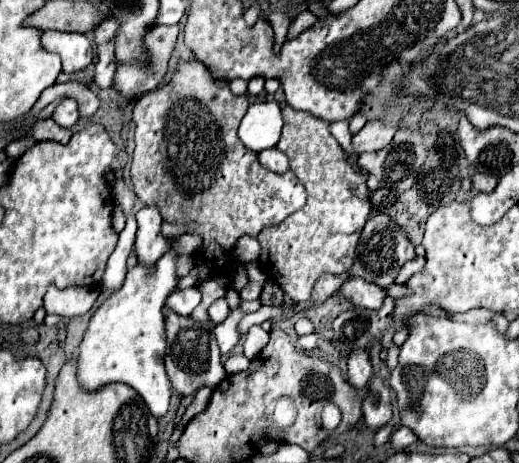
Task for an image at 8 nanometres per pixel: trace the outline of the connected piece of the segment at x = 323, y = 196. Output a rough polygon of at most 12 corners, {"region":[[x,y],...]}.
{"region":[[282,107],[276,149],[306,205],[262,229],[258,267],[296,303],[342,275],[372,211],[328,121]]}

